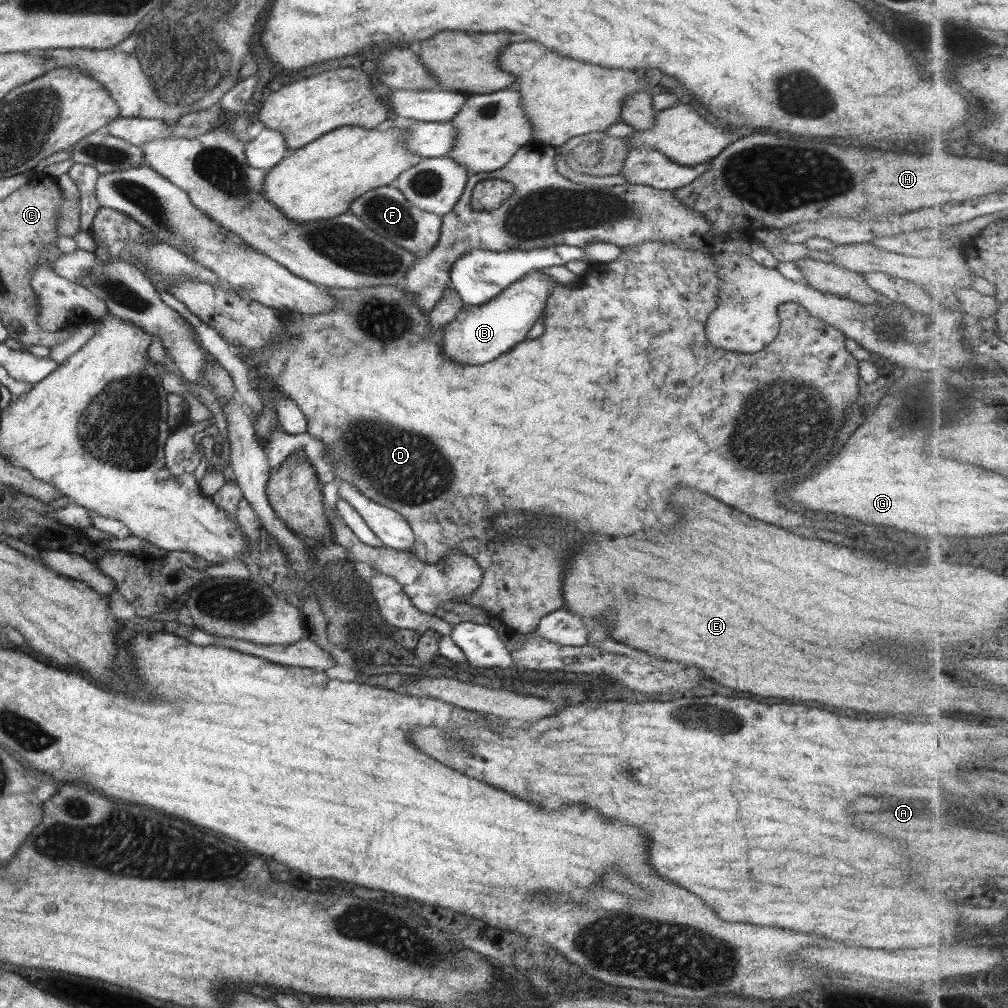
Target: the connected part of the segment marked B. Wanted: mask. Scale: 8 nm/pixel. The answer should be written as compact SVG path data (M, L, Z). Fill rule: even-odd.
M532 271L507 286L487 303L475 307L464 305L455 320L443 328L440 349L450 361L462 365L477 365L493 360L522 342L531 326L542 319L547 297L555 289L555 284L545 274Z

